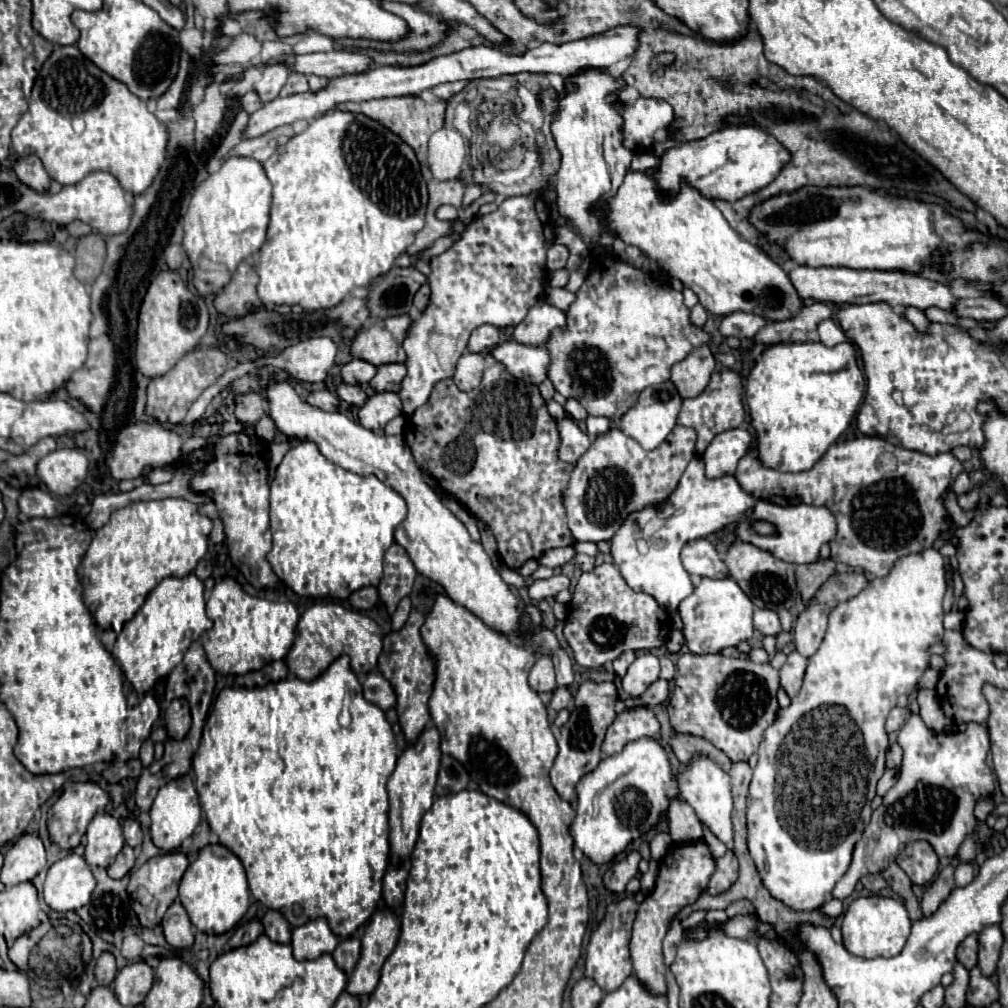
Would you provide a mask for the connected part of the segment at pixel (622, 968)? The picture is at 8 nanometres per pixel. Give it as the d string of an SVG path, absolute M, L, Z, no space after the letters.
M622 898L618 902L608 904L604 920L598 924L598 928L590 936L590 942L586 948L586 976L594 978L604 992L616 990L632 974L628 942L630 942L630 930L636 918L636 910L638 910L638 904L634 898Z

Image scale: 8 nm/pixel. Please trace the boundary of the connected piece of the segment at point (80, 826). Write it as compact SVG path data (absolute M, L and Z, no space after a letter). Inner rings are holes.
M70 782L48 814L48 832L52 842L56 842L64 850L76 848L82 842L86 828L92 816L96 814L96 810L104 810L108 802L110 802L110 794L102 790L96 782Z

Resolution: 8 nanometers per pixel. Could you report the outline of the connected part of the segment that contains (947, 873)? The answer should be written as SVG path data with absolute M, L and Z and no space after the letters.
M946 866L938 872L936 880L926 888L924 896L922 896L922 912L924 916L930 916L936 912L936 908L948 898L948 894L954 888L954 866Z

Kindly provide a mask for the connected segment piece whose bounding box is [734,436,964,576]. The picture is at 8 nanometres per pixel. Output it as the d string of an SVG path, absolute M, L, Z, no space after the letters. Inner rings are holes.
M864 436L832 444L812 470L796 474L762 466L754 444L752 452L738 462L734 476L744 492L778 506L828 506L836 518L836 538L830 542L830 558L848 566L860 566L872 576L884 576L898 558L930 548L938 534L948 528L942 502L962 470L962 462L950 452L928 456L898 448L878 436ZM882 454L896 458L892 472L880 468L878 458Z

